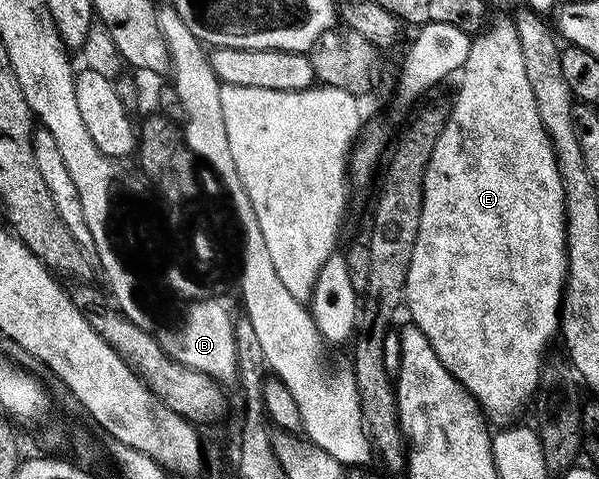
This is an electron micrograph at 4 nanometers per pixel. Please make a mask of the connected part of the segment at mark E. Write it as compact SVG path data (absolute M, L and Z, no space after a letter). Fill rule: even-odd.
M503 18L496 26L488 25L478 36L472 37L469 60L465 60L461 77L458 79L459 91L451 102L451 117L448 118L441 136L433 144L433 152L423 173L423 203L419 217L417 240L413 244L413 256L409 260L409 272L405 280L403 296L405 310L411 313L410 321L433 344L437 360L449 368L449 372L466 388L479 403L484 419L492 427L507 428L520 421L519 413L532 405L539 393L539 377L543 363L548 357L547 345L556 341L561 330L561 307L563 288L567 284L567 236L564 217L564 194L562 177L559 175L558 160L551 138L538 116L537 103L533 90L525 76L525 60L522 58L521 44L512 19Z

